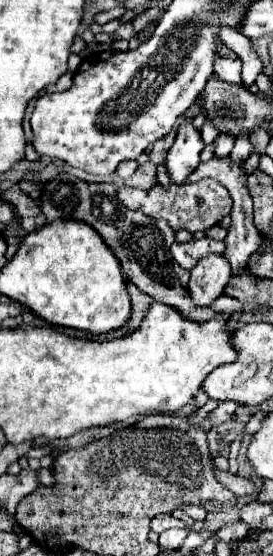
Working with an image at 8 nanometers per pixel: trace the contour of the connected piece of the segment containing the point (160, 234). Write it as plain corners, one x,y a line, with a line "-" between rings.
64,174
64,176
56,176
54,180
42,186
40,210
44,212
48,222
64,218
64,220
82,220
90,224
112,248
114,256
122,264
126,278
134,282
142,292
152,296
154,300
180,308
182,316
190,320
210,320
218,312
226,312
226,314
242,312
242,304
236,298
230,298
226,294
218,296
206,308
194,306
190,292
184,286
180,286
180,280
174,274
174,258
170,256
174,230
168,228
166,220
150,220
148,216
142,216
142,212
130,212
124,204
118,204
118,198
114,196
114,192
116,192
116,186
112,184
92,184

